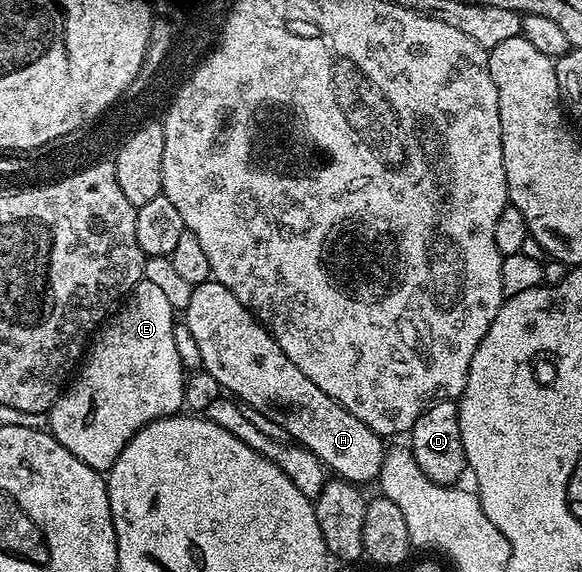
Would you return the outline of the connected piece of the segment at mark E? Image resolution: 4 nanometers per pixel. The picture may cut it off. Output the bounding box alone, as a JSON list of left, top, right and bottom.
[49,280,185,473]

